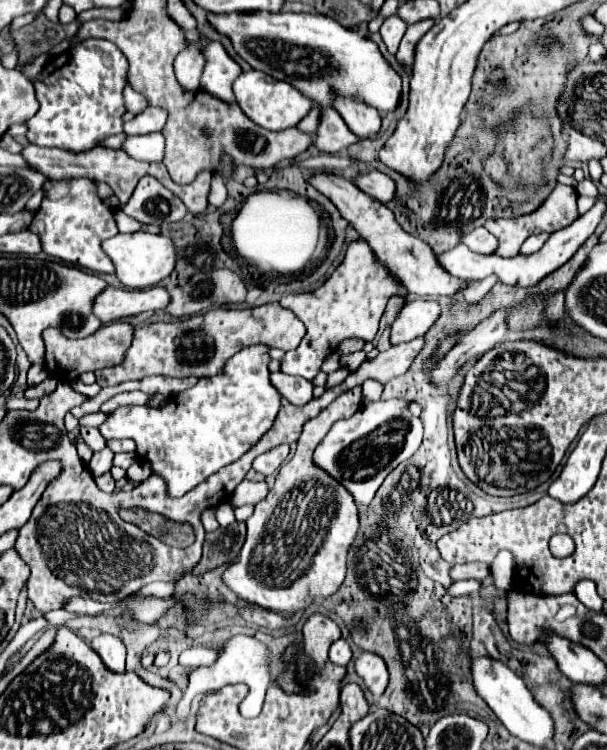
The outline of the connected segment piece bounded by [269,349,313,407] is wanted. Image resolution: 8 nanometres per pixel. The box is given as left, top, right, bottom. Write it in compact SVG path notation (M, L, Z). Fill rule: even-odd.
M271 349L269 353L271 353L269 371L273 371L273 377L271 377L273 387L277 387L277 391L281 393L281 397L285 397L289 403L293 403L293 405L297 405L297 407L309 403L309 401L313 399L313 393L311 393L311 391L313 391L313 385L311 385L311 381L281 373L281 369L279 369L279 359L281 359L281 355L283 355L283 351Z

